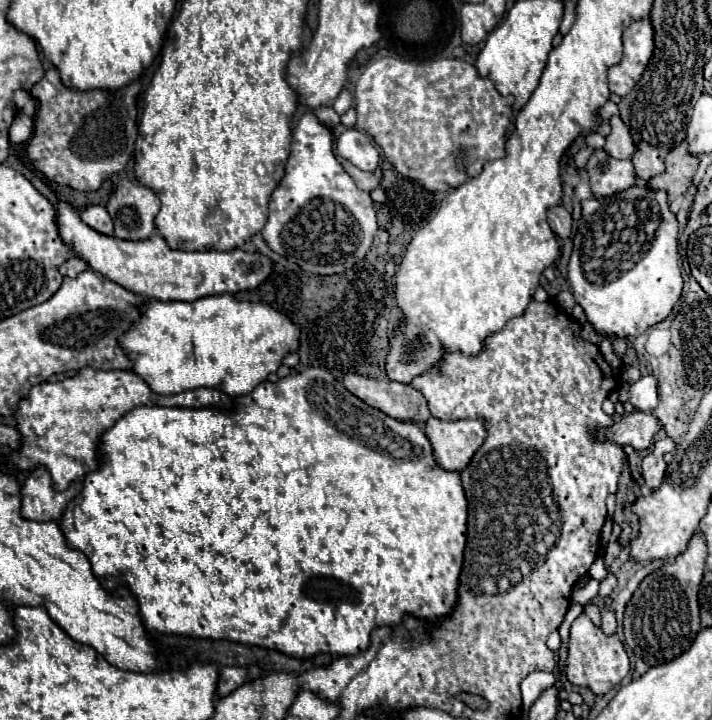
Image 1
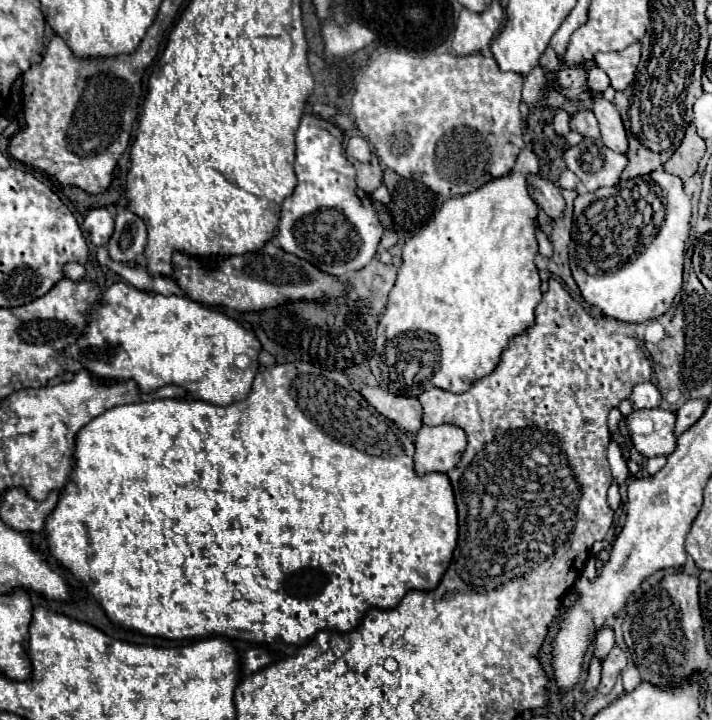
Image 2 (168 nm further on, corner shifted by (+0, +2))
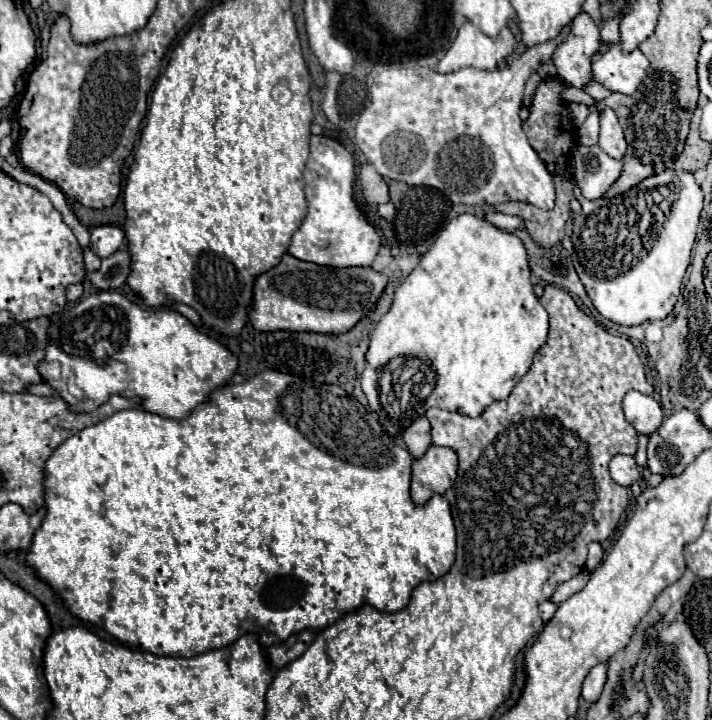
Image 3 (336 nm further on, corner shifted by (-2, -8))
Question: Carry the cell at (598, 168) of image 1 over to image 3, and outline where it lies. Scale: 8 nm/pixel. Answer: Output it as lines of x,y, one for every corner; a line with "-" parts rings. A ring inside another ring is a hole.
580,146
574,154
576,182
586,200
604,198
622,174
622,162
610,158
600,146

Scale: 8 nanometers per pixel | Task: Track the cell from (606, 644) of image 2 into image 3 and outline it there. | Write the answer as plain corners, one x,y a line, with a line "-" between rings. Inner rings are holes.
600,662
596,664
586,680
584,680
584,686
582,686
582,698
586,698
588,702
596,702
604,684
606,684
606,676
608,676
608,662

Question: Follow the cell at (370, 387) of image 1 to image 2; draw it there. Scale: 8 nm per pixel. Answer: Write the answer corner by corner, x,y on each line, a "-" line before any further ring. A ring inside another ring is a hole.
364,386
362,396
386,418
394,420
396,426
400,426
406,432
416,434
422,426
422,406
418,398
402,398
402,396
392,396
382,388
372,388

